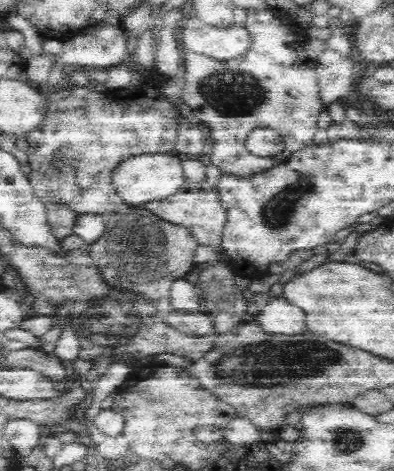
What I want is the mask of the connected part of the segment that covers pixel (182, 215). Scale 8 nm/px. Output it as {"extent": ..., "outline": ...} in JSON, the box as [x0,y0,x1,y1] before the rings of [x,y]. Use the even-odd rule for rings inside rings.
{"extent":[143,179,227,247],"outline":[[[206,179],[192,182],[183,180],[175,193],[166,197],[163,201],[152,201],[143,207],[173,225],[188,229],[197,246],[209,245],[209,247],[215,247],[219,244],[227,221],[227,212],[222,206],[216,188]]]}

